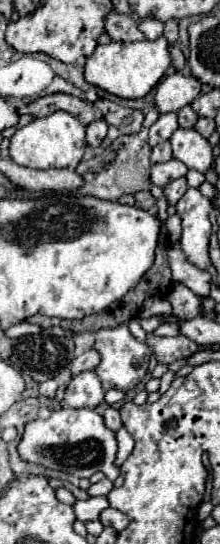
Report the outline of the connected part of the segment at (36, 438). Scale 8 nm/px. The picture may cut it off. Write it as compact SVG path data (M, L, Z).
M59 408L53 410L45 420L37 418L27 422L21 442L17 444L17 452L25 462L67 472L77 478L89 478L97 470L101 470L111 482L119 476L119 468L113 464L117 452L115 434L103 424L103 418L89 408Z

